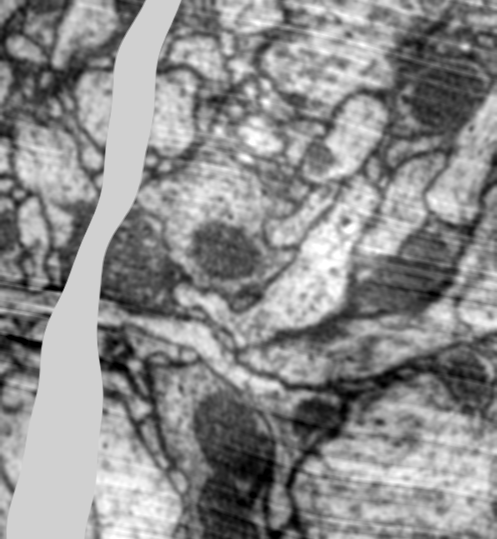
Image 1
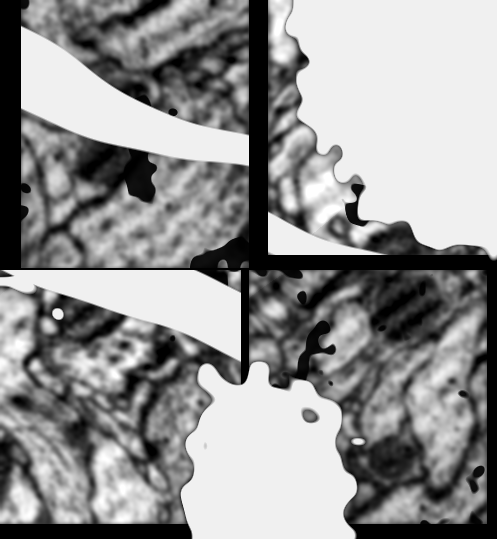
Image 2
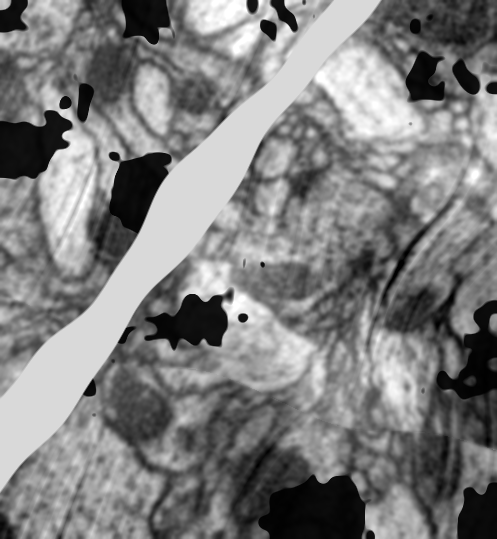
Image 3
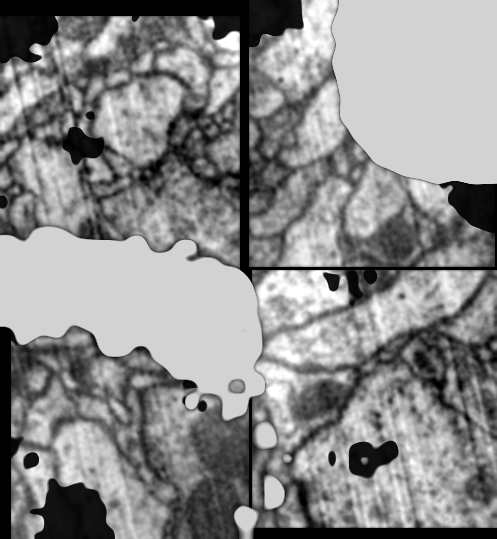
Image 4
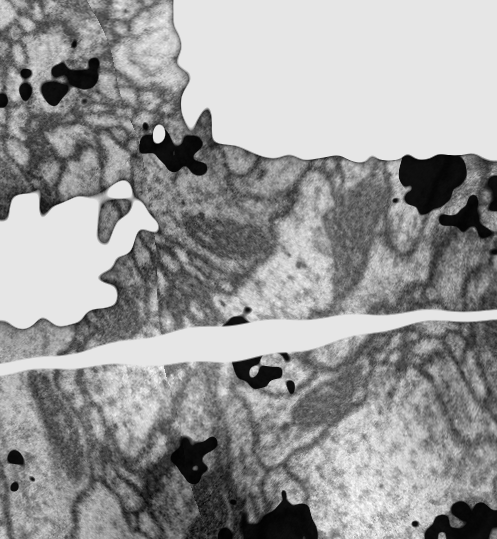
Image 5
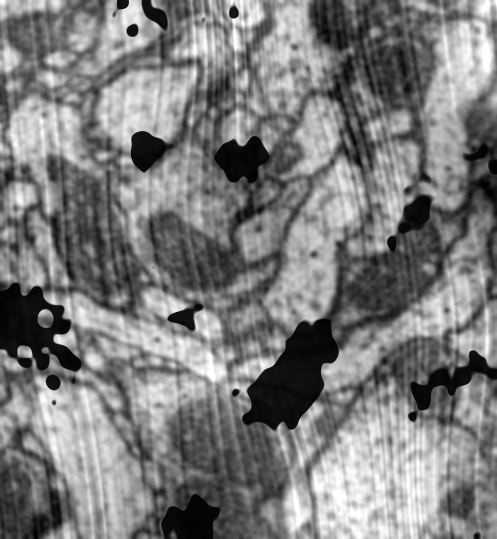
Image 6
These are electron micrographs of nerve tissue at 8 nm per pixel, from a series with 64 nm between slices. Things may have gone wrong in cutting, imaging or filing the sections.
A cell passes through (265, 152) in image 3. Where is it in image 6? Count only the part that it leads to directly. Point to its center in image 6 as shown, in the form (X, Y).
(238, 128)

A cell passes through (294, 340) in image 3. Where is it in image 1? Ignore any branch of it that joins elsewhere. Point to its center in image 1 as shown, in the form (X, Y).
(304, 292)

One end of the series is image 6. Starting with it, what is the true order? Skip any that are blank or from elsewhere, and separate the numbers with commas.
6, 1, 4, 2, 5, 3

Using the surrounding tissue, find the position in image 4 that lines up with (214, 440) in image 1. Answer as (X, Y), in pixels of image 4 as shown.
(208, 452)

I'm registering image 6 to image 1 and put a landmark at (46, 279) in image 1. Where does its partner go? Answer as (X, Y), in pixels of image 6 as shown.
(42, 265)

